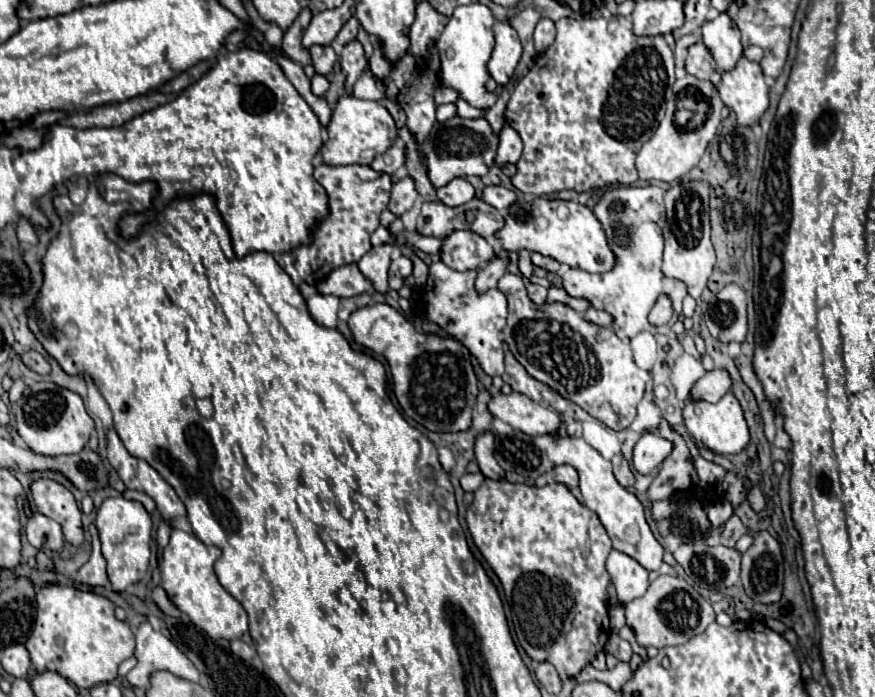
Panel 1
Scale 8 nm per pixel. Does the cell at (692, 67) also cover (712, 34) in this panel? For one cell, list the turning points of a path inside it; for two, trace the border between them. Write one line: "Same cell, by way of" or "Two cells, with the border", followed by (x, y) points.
Two cells, with the border (702, 42), (709, 49), (715, 60), (717, 73), (722, 74)

